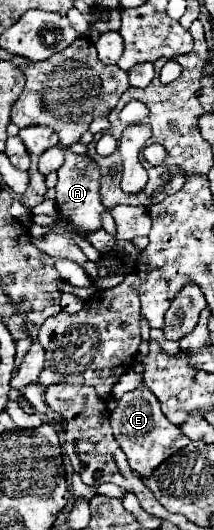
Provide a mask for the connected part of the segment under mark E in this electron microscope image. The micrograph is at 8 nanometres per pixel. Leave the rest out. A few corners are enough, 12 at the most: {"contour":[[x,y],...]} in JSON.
{"contour":[[143,385],[111,413],[115,441],[143,479],[189,439]]}

